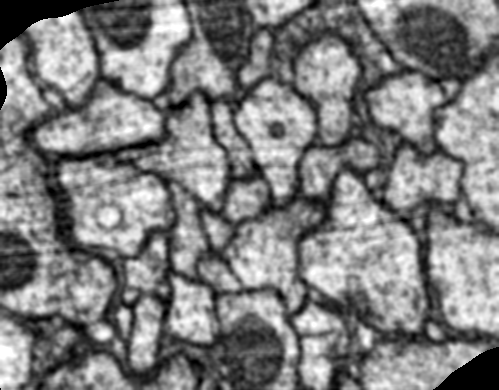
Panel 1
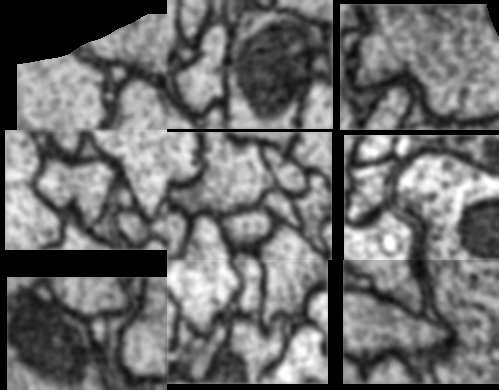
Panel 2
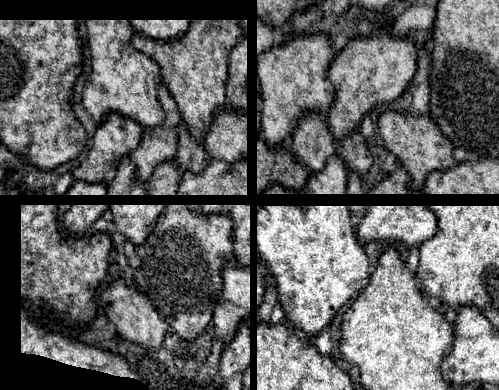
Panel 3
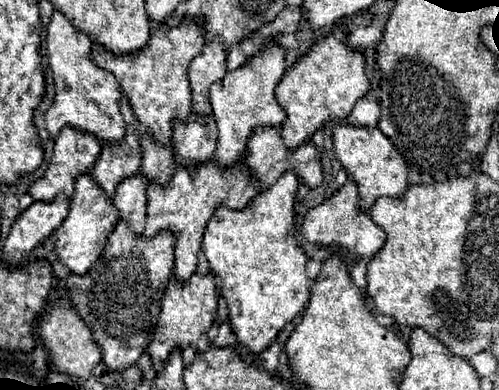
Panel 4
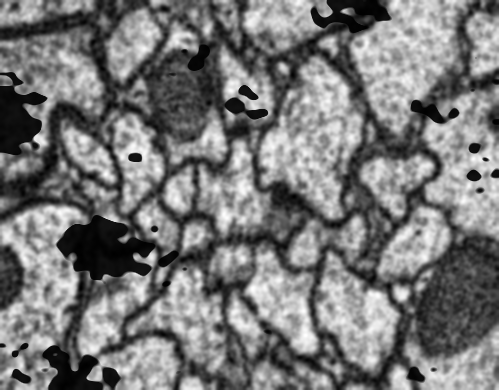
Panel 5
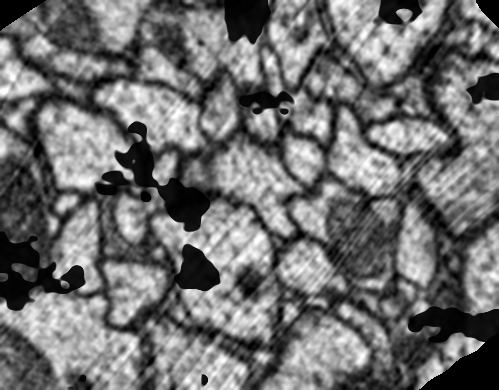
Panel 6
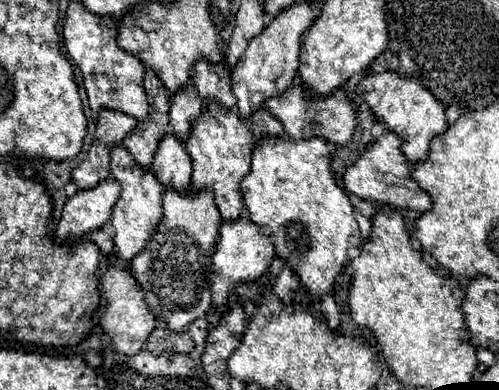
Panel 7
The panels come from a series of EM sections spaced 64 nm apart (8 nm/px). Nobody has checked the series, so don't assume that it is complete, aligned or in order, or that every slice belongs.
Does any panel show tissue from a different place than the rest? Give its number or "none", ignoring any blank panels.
none

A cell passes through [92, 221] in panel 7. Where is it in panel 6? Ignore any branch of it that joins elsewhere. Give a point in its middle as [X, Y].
[403, 136]

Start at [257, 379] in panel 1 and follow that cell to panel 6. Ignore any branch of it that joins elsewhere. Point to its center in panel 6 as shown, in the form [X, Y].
[361, 238]

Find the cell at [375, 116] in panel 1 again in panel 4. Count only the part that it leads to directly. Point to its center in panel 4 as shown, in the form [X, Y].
[374, 165]

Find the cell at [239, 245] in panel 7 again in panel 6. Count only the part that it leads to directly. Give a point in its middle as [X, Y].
[303, 266]

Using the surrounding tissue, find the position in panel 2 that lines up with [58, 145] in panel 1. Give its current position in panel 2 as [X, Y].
[418, 315]

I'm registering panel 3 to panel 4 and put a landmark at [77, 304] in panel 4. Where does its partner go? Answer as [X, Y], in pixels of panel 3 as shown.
[138, 269]

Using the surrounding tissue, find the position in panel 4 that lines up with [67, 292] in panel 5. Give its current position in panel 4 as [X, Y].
[33, 77]

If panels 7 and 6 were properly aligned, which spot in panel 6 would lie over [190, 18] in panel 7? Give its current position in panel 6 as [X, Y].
[201, 21]

